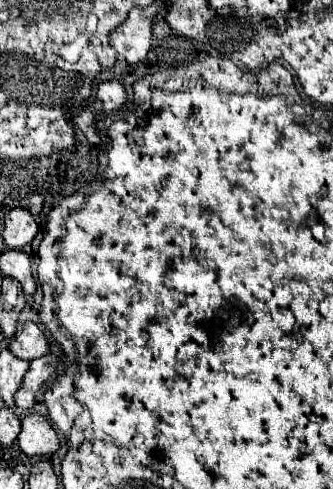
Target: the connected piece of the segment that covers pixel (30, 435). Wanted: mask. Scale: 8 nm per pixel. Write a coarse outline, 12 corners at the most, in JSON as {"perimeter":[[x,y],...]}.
{"perimeter":[[41,414],[21,420],[19,448],[27,456],[59,450],[59,438]]}

